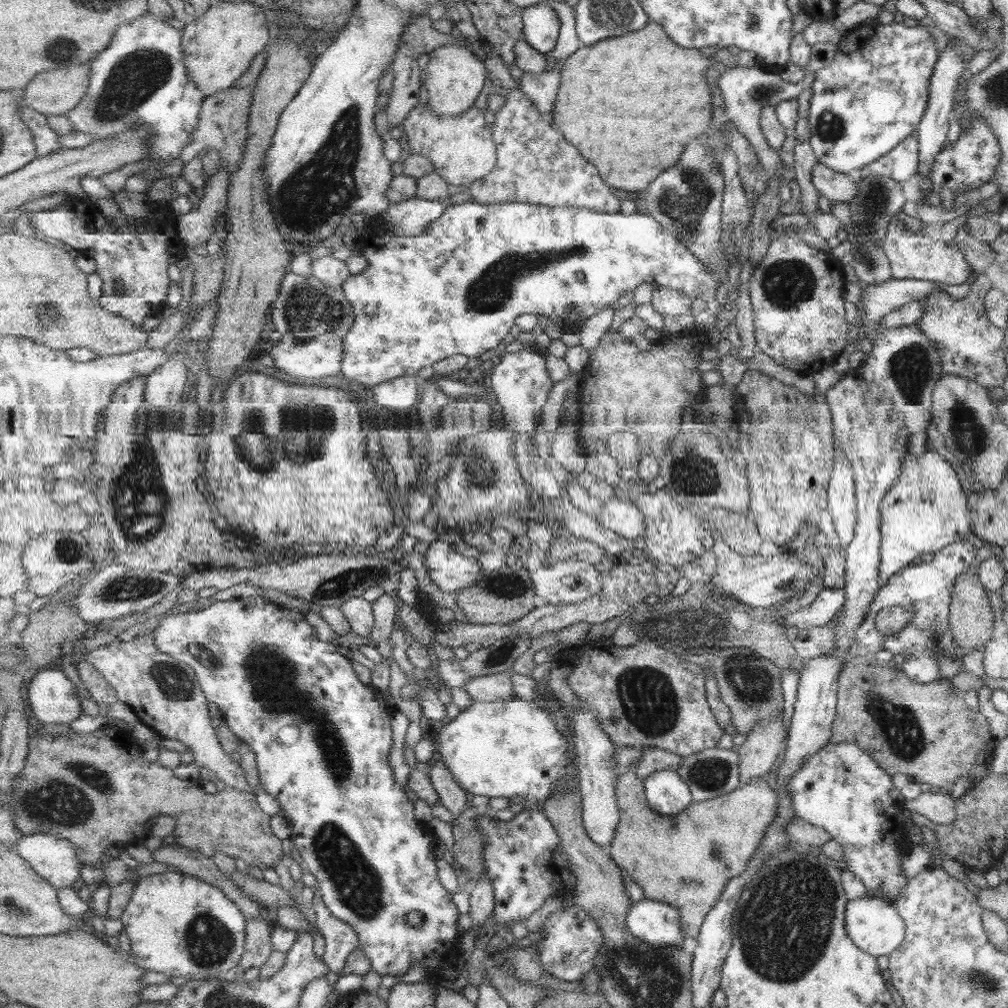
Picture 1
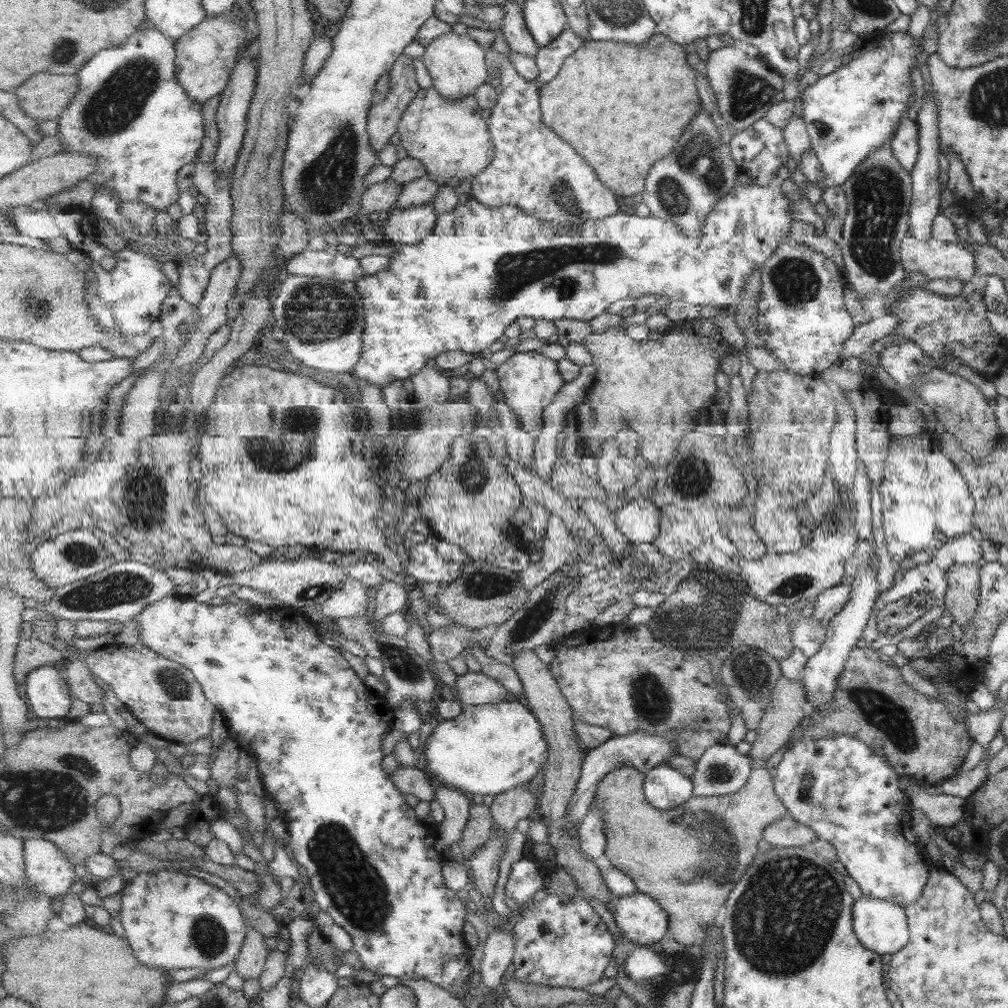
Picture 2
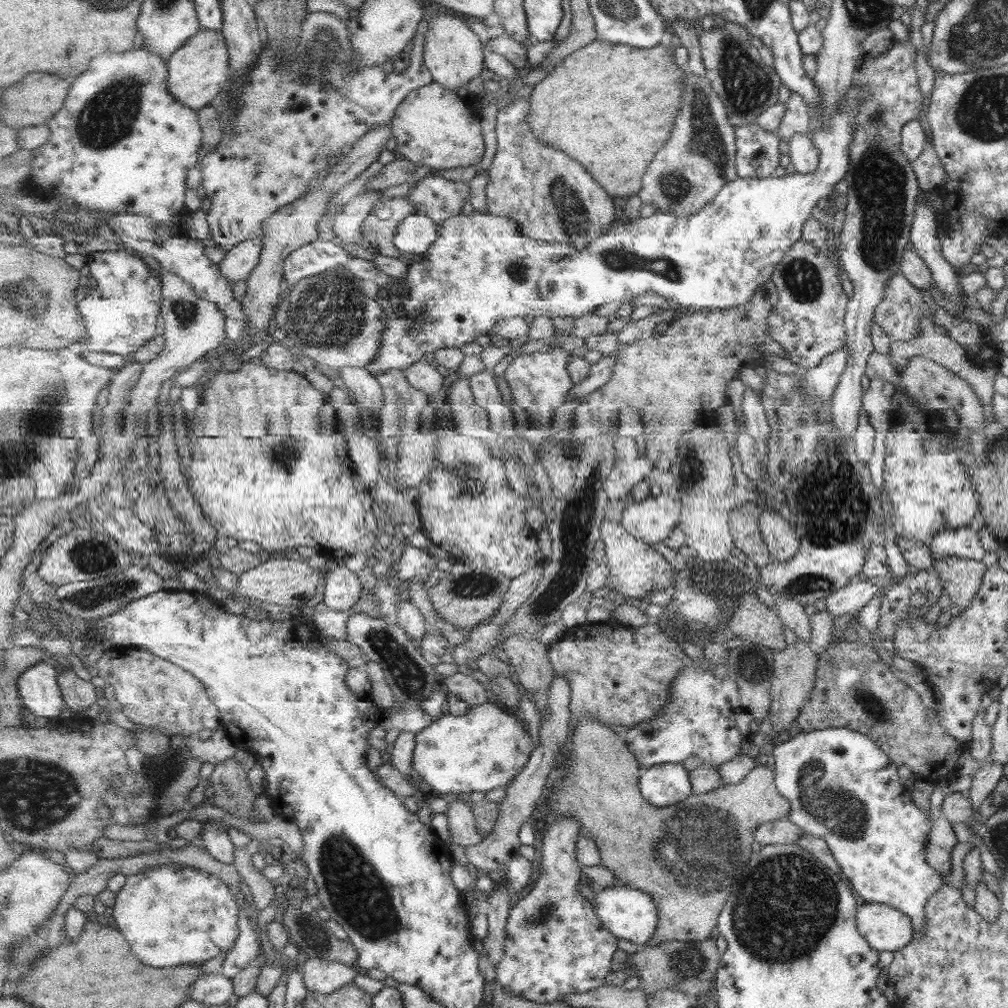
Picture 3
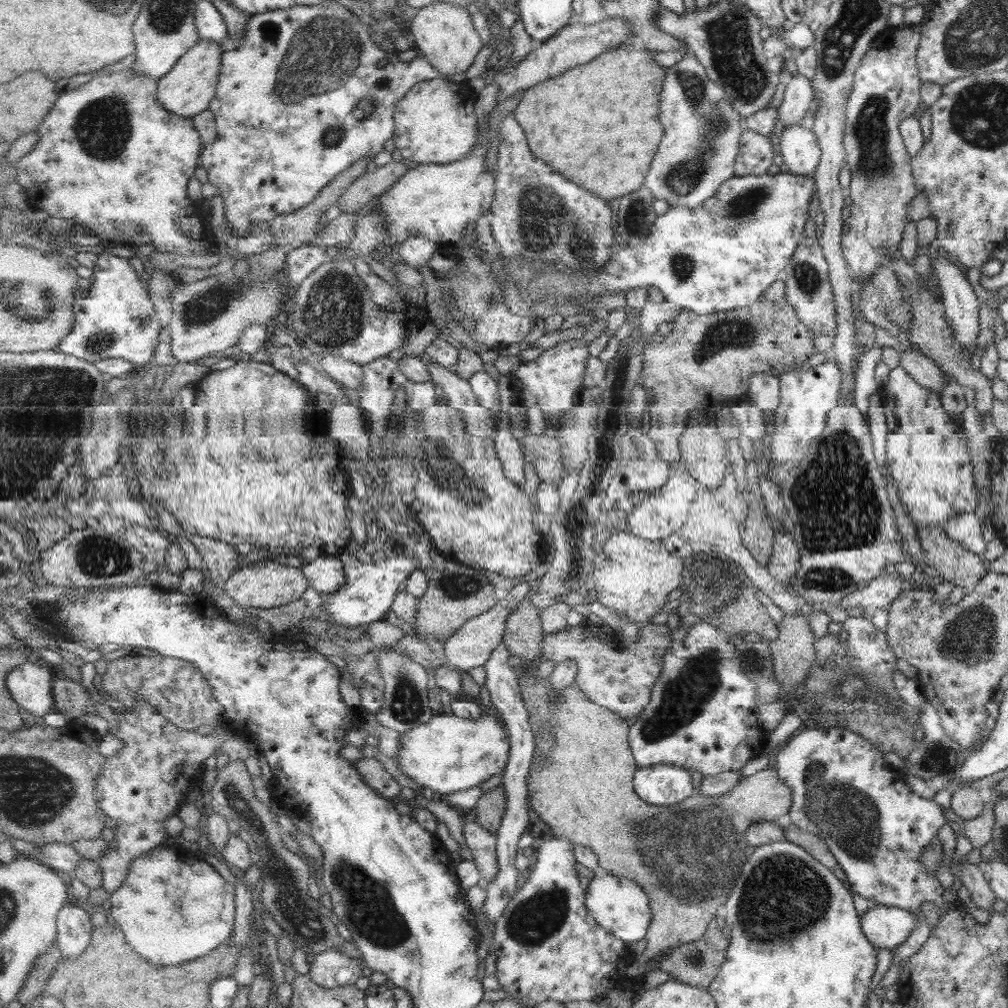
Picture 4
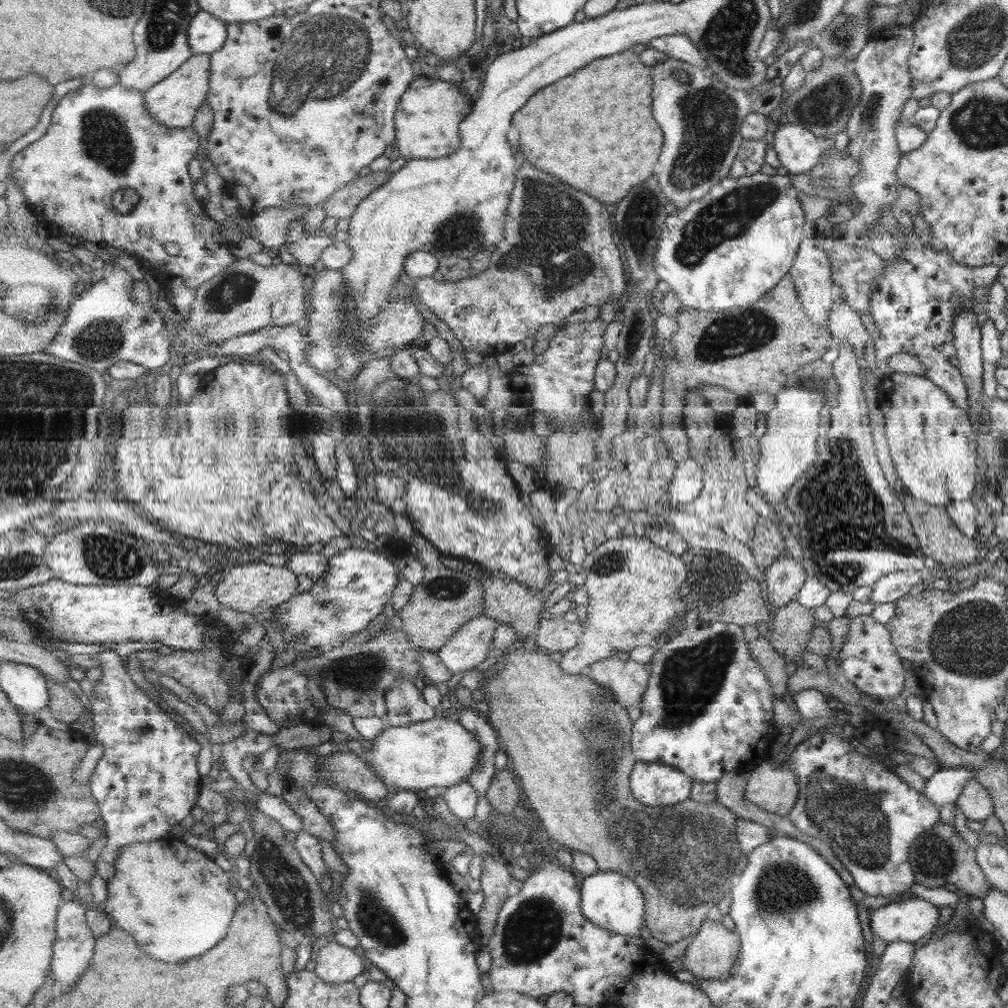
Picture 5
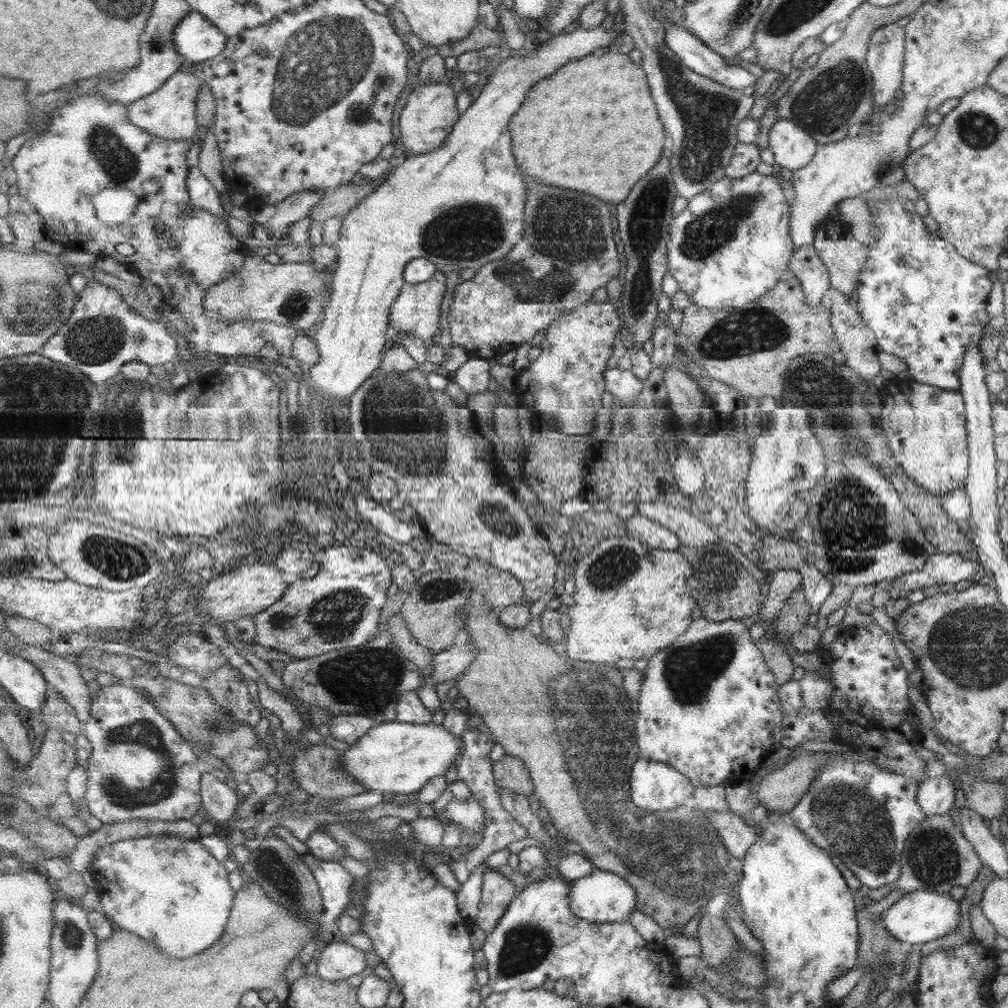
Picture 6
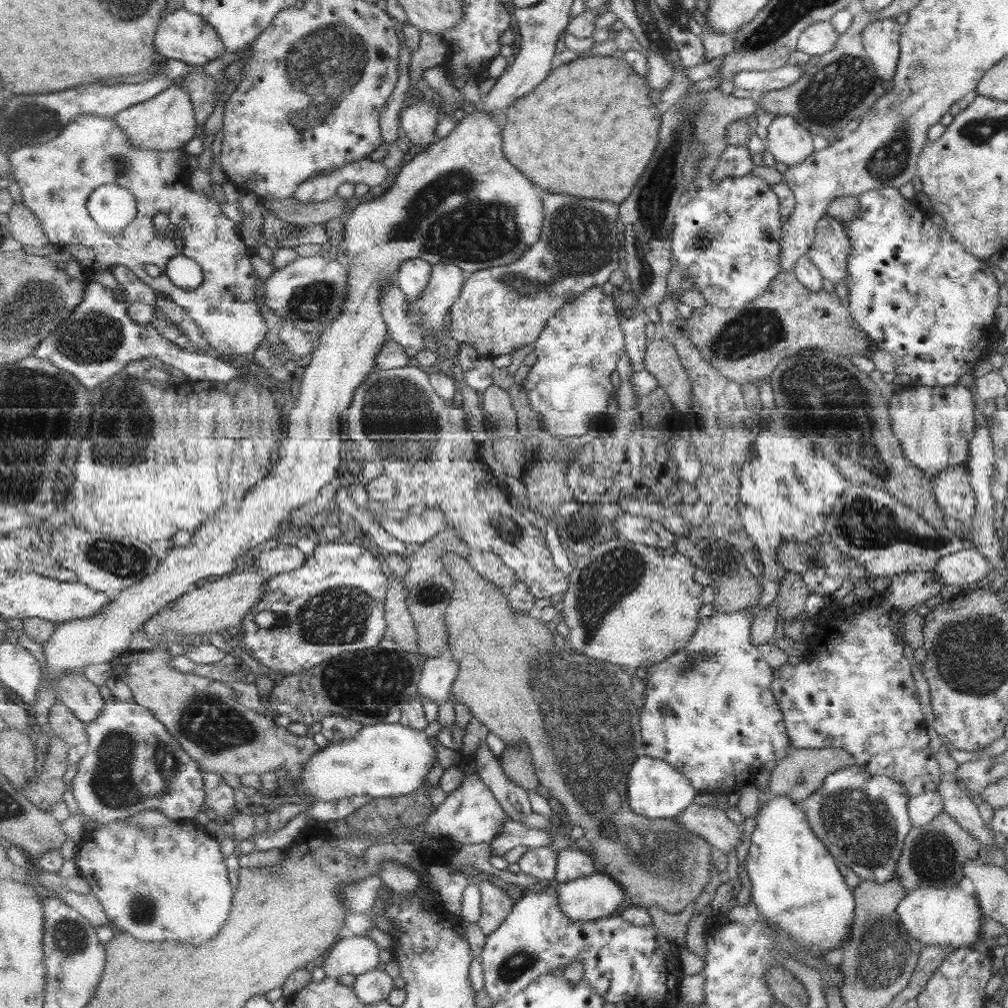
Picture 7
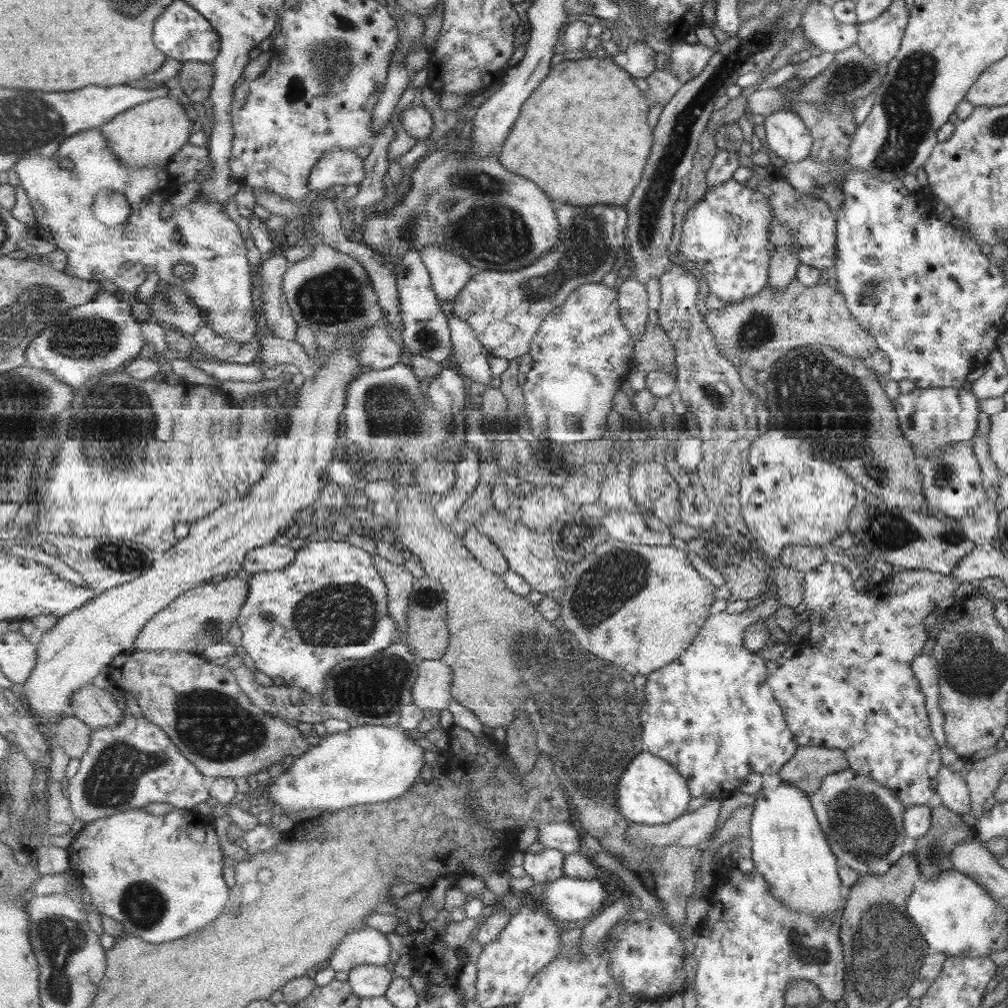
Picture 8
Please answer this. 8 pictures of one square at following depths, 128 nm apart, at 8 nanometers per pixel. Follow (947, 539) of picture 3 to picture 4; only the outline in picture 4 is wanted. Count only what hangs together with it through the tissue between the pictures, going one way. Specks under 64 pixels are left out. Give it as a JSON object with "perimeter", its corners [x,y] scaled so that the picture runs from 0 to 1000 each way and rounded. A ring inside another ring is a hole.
{"perimeter":[[[959,506],[953,509],[949,514],[944,514],[943,517],[936,522],[938,531],[951,539],[951,542],[971,553],[977,549],[977,538],[973,532],[972,524],[974,520],[971,514],[967,512],[965,506]]]}

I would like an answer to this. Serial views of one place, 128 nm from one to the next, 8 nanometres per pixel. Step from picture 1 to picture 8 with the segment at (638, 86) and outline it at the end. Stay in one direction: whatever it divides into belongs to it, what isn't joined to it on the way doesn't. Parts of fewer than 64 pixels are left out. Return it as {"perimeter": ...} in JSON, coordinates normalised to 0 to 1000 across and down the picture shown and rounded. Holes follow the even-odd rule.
{"perimeter":[[[588,55],[563,56],[548,67],[533,91],[519,103],[513,123],[497,145],[496,160],[507,171],[539,185],[548,198],[570,204],[620,204],[638,177],[648,147],[648,131],[642,119],[645,101],[634,88],[628,76],[609,60]]]}

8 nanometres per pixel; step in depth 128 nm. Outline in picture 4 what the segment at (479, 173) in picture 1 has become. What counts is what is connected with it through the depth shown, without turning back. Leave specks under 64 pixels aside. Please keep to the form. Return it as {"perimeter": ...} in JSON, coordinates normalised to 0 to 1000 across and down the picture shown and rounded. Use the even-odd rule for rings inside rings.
{"perimeter":[[[440,77],[416,81],[399,97],[392,109],[391,144],[397,153],[417,163],[445,163],[466,155],[474,142],[471,116],[473,90],[465,83]]]}

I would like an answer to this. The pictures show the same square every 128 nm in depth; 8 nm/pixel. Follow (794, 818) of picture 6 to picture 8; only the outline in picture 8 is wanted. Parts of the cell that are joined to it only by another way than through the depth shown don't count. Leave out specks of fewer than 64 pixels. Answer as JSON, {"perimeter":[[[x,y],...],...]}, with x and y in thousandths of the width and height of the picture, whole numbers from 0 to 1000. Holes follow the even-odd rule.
{"perimeter":[[[844,763],[819,768],[813,779],[802,788],[813,821],[818,828],[824,847],[852,867],[878,867],[896,847],[895,800],[891,792],[871,776]]]}

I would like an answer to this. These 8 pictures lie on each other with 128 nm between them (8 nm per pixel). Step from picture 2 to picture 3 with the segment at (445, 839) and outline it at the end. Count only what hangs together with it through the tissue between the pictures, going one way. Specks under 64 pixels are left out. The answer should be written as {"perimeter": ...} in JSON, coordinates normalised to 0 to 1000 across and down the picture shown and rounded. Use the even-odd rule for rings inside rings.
{"perimeter":[[[459,792],[450,793],[443,799],[444,804],[441,809],[444,813],[443,824],[447,836],[462,841],[481,833],[482,827],[473,822],[474,816],[468,806],[469,802],[465,802]]]}

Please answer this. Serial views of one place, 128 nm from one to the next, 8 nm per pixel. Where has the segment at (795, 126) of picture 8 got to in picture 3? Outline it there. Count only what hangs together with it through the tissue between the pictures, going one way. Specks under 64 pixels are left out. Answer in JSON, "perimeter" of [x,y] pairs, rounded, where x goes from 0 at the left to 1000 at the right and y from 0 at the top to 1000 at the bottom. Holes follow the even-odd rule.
{"perimeter":[[[788,133],[782,142],[782,159],[789,172],[806,172],[812,164],[813,150],[807,145],[806,134]]]}

